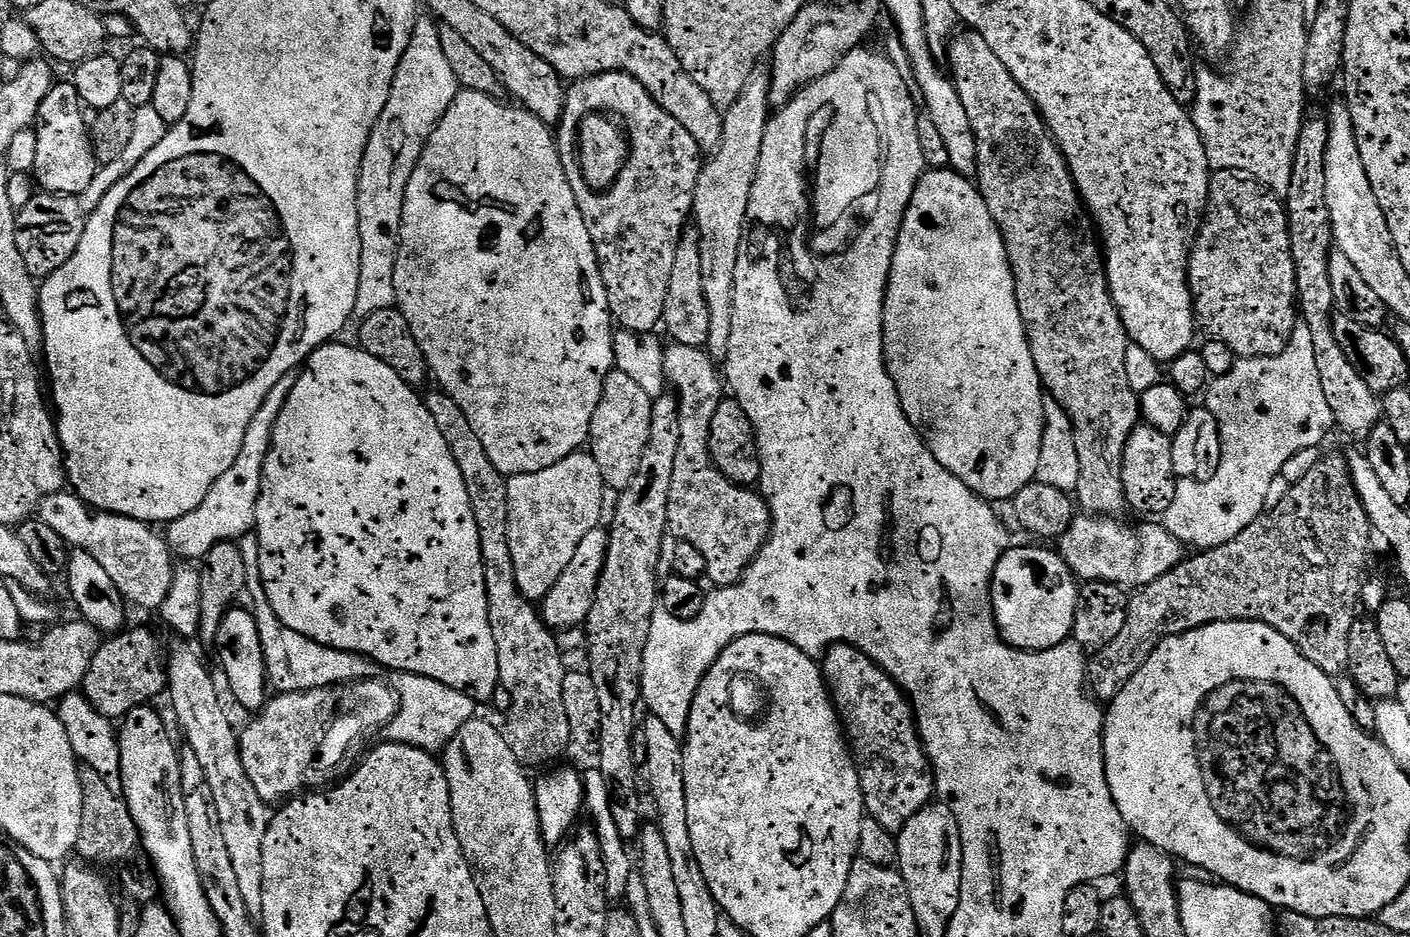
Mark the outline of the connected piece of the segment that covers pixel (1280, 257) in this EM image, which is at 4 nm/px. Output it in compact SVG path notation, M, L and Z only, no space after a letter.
M1222 170L1211 173L1212 181L1208 187L1208 210L1204 214L1204 222L1200 225L1200 235L1190 253L1188 264L1188 284L1192 287L1192 299L1196 309L1199 327L1209 333L1211 339L1226 342L1237 357L1251 358L1254 356L1277 356L1282 354L1292 342L1292 331L1298 323L1298 301L1296 299L1296 267L1288 229L1288 209L1285 201L1277 193L1272 192L1264 184L1259 184L1252 176L1234 170Z

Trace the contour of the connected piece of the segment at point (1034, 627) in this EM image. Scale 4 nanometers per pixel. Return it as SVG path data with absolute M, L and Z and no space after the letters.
M1016 546L1009 547L1008 551L1001 556L1000 560L996 563L994 569L996 577L992 580L992 600L990 596L990 608L996 617L996 627L1000 629L1001 633L1006 637L1009 644L1014 648L1019 648L1025 652L1045 652L1051 648L1056 648L1059 644L1065 643L1069 639L1068 636L1072 632L1072 627L1077 627L1078 613L1082 608L1082 588L1078 583L1078 577L1072 571L1070 565L1064 561L1064 557L1060 555L1059 551L1048 548L1016 548Z

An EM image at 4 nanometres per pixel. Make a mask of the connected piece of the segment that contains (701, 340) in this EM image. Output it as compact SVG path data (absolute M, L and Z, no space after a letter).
M690 224L685 228L680 240L664 311L663 325L672 333L671 339L675 343L704 348L712 340L712 310L707 296L706 276L701 228Z

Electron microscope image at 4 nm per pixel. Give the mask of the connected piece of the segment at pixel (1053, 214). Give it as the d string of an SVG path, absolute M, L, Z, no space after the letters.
M971 30L961 31L955 37L956 42L950 52L951 75L954 77L954 83L958 94L962 98L962 106L966 106L966 118L970 118L970 126L976 135L976 143L979 144L978 150L978 187L984 195L986 206L994 218L994 222L999 226L1000 233L1004 236L1004 242L1008 246L1008 257L1012 263L1012 273L1016 279L1016 293L1018 302L1022 310L1024 325L1028 331L1028 341L1032 343L1032 351L1036 353L1036 362L1040 366L1040 378L1044 381L1047 391L1062 404L1067 410L1067 417L1070 419L1070 427L1078 437L1079 443L1083 445L1082 456L1084 459L1084 482L1083 487L1088 488L1088 492L1093 496L1092 504L1097 513L1100 514L1120 514L1126 501L1124 491L1124 448L1128 445L1128 439L1132 437L1132 432L1141 423L1142 420L1142 400L1135 389L1132 388L1130 378L1126 370L1126 358L1130 347L1130 337L1123 317L1116 309L1116 304L1112 300L1112 292L1108 288L1108 278L1104 270L1104 261L1101 253L1098 251L1098 236L1094 231L1094 224L1091 219L1082 216L1082 201L1080 191L1076 189L1076 184L1072 180L1072 171L1068 168L1068 163L1064 161L1064 155L1060 153L1060 148L1052 138L1052 133L1048 130L1048 125L1040 116L1040 111L1036 109L1036 103L1018 86L1014 74L1002 66L1002 58L990 50L990 42L982 38L982 34Z

